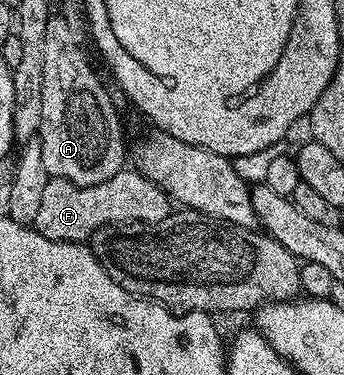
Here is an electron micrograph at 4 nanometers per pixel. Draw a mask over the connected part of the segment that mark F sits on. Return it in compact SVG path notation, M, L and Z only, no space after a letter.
M124 167L117 175L113 175L113 179L105 179L105 183L96 185L74 185L63 177L48 177L45 192L41 194L41 204L37 210L37 219L33 222L33 227L38 233L45 235L45 239L83 243L98 229L104 229L106 225L130 225L132 221L139 221L143 225L156 225L171 216L172 212L173 201L167 190L150 181L138 169Z

